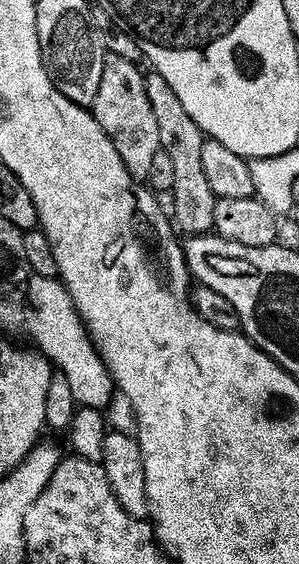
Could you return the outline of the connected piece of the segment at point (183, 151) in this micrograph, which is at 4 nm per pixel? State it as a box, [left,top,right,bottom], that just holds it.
[149,80,218,234]

